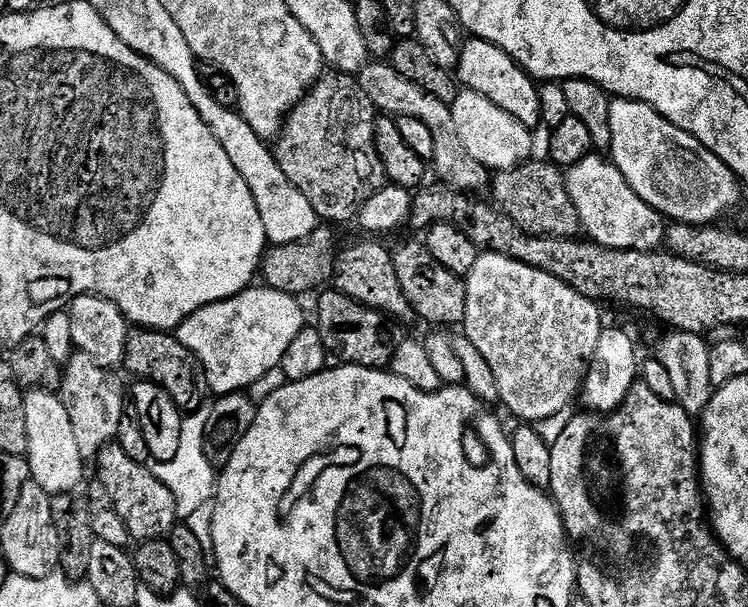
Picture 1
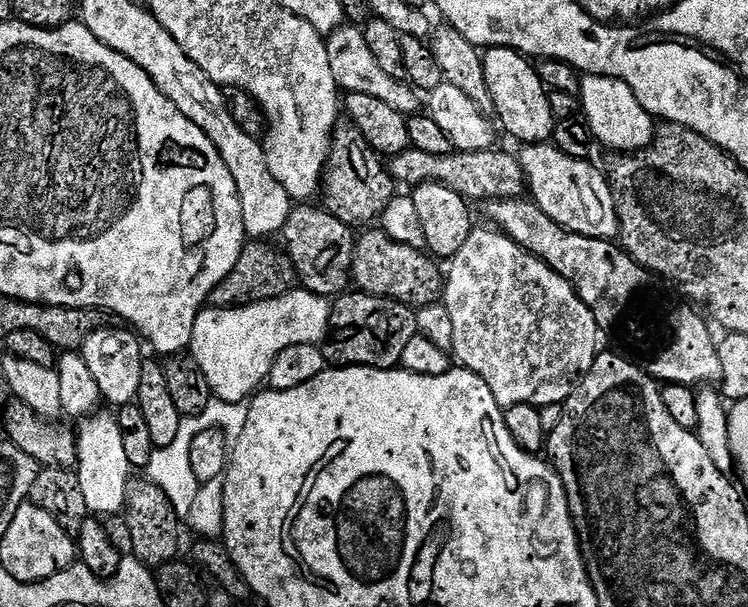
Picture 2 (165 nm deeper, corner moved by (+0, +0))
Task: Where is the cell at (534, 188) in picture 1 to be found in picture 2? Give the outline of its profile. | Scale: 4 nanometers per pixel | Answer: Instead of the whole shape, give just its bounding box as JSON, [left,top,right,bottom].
[388,147,526,202]

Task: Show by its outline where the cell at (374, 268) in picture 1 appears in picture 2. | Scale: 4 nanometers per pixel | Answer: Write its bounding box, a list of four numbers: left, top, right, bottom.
[280,204,357,298]

